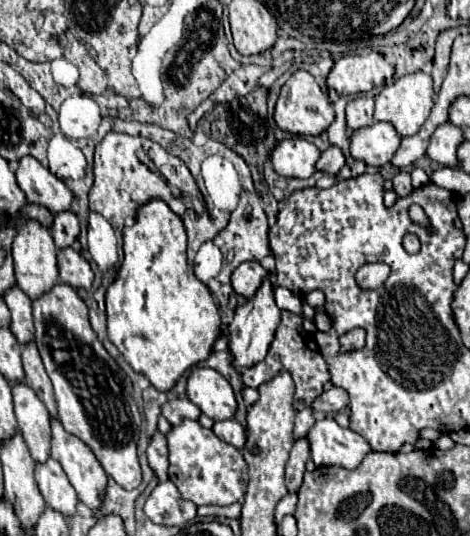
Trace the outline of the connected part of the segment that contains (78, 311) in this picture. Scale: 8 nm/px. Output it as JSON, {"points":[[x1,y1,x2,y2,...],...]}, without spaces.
{"points":[[57,283,33,299,33,323,35,343,47,375,53,381,63,427,89,445,105,473,123,489,139,487,141,467,137,459,137,439,141,421,131,397,131,381,99,343,89,325,85,303,71,285]]}

